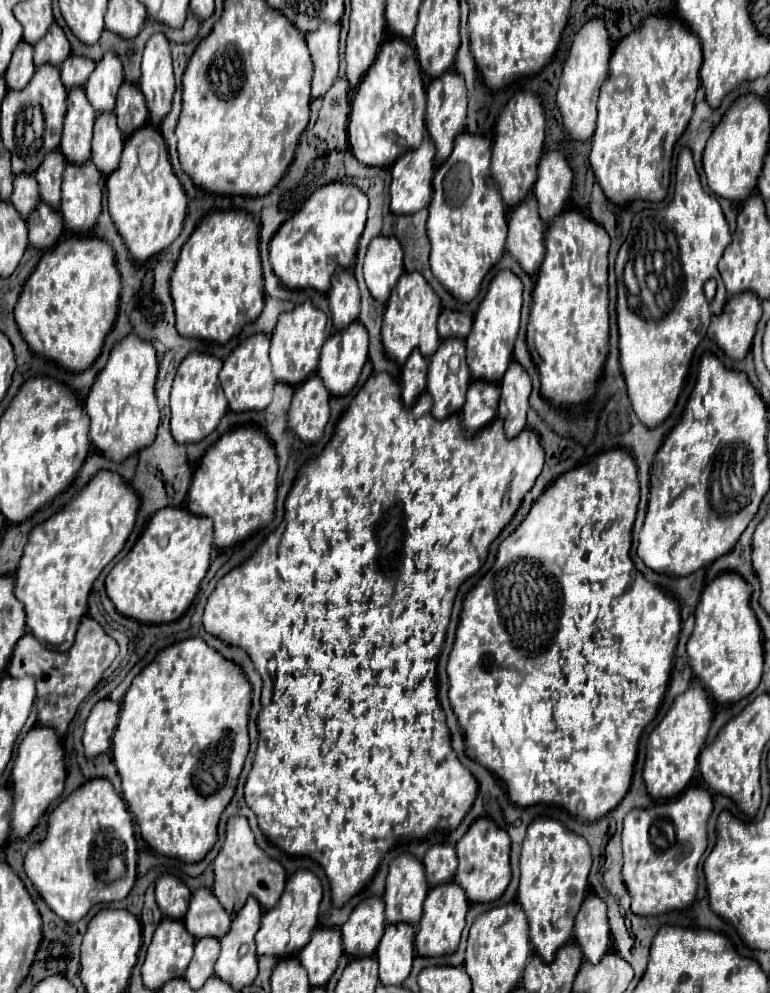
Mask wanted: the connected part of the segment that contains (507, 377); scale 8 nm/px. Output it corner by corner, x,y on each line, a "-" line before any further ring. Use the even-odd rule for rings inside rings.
510,362
510,370
506,370
500,382
500,404
498,418
504,420
506,438
518,436
518,432
526,426
526,410
528,396
532,392
532,382
520,362

